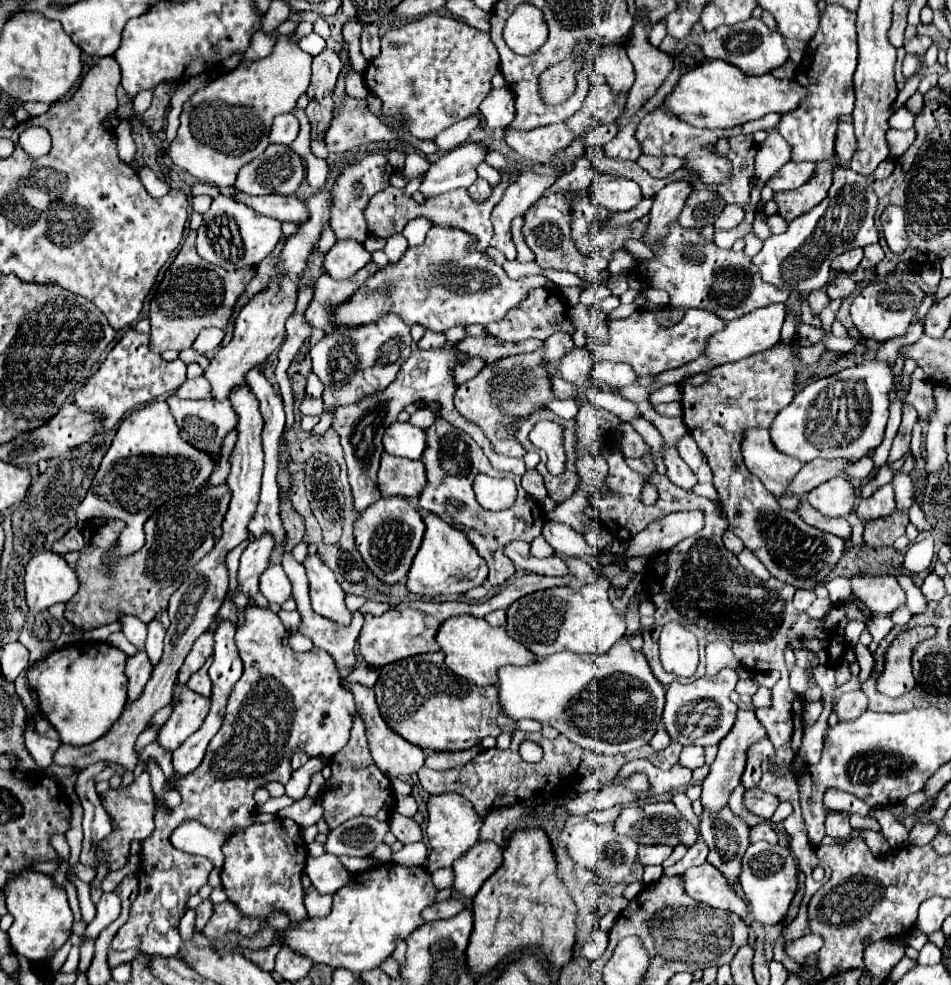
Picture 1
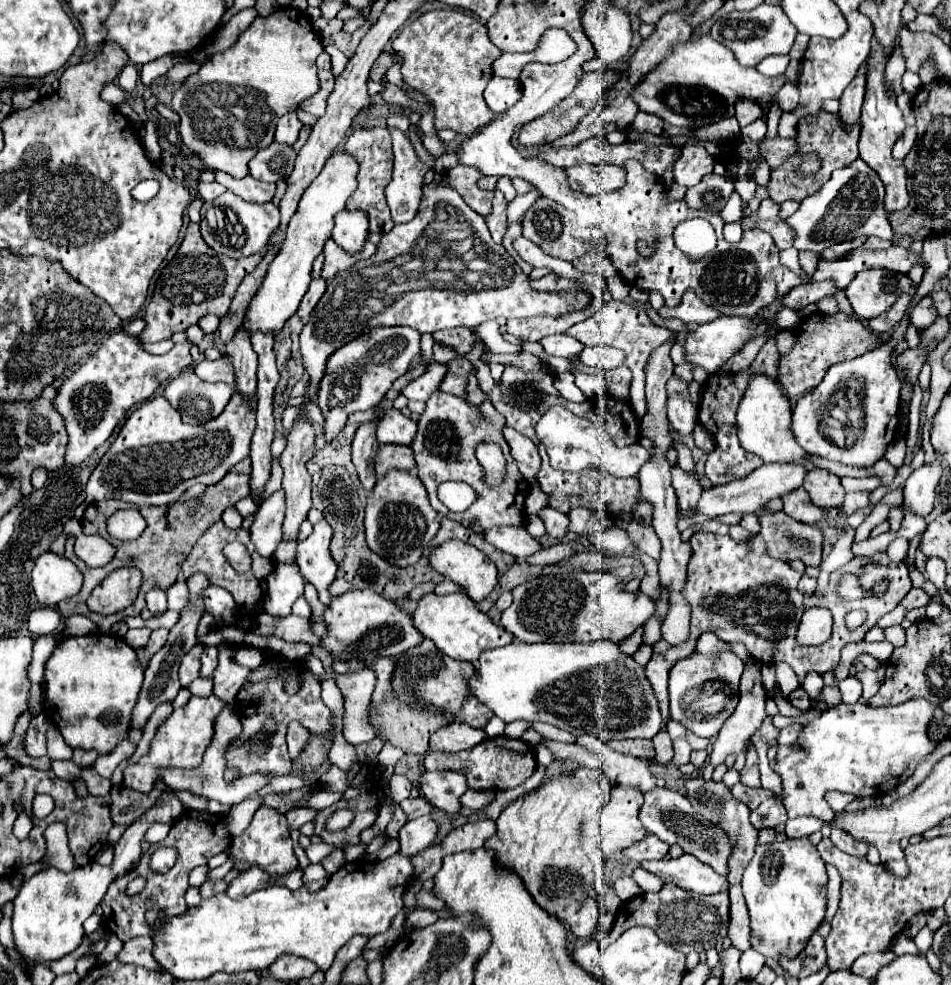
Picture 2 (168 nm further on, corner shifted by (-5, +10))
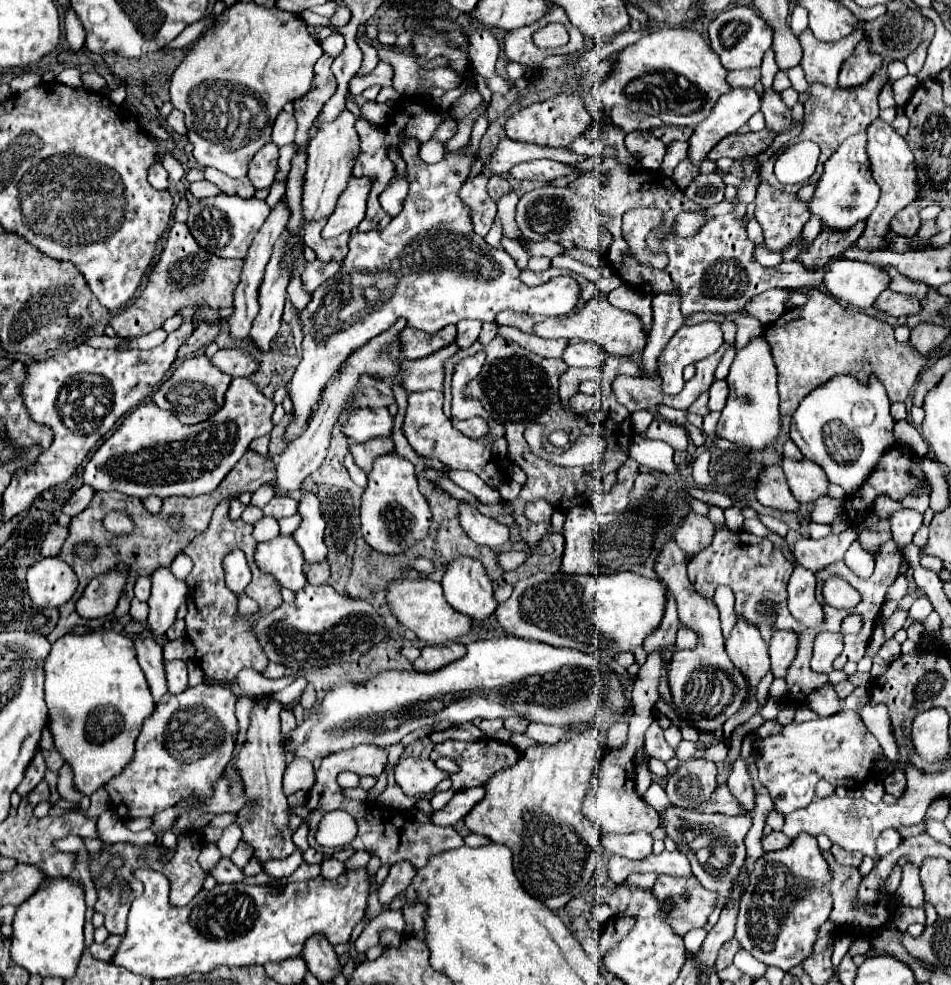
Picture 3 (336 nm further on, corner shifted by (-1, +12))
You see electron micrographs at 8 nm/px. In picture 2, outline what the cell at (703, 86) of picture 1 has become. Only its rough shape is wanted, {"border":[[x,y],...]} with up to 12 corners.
{"border":[[705,35],[675,47],[635,89],[641,111],[699,129],[787,75],[743,67]]}

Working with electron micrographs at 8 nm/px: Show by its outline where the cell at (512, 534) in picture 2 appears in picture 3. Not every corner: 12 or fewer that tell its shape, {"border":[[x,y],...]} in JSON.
{"border":[[459,503],[459,525],[491,549],[509,541],[509,529],[475,505]]}

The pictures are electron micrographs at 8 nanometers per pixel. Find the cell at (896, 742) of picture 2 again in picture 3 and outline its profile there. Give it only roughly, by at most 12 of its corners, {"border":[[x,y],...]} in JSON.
{"border":[[855,711],[755,741],[759,781],[781,813],[819,779],[873,775],[877,739]]}

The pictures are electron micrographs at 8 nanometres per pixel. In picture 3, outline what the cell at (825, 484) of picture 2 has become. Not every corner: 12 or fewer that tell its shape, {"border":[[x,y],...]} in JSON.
{"border":[[781,459],[789,491],[799,503],[817,501],[829,481],[819,465]]}

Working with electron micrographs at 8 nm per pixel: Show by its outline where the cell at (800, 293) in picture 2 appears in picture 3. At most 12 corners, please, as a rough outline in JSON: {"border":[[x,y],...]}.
{"border":[[789,289],[755,295],[743,307],[763,325],[775,323],[785,311]]}

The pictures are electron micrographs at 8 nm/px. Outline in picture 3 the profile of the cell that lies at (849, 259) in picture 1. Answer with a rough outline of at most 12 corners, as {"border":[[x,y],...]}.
{"border":[[865,221],[847,231],[823,229],[797,255],[807,269],[821,269],[859,239]]}

